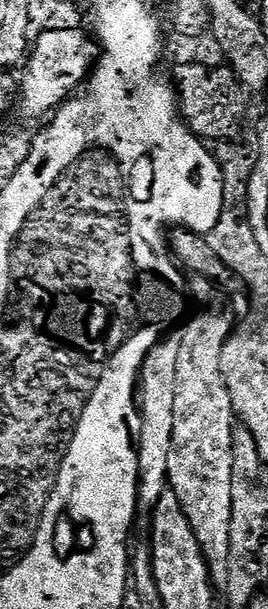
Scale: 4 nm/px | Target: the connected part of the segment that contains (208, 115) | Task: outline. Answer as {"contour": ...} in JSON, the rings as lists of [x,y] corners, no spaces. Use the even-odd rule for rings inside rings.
{"contour":[[[184,61],[175,79],[175,89],[184,123],[196,136],[205,141],[220,141],[224,135],[236,131],[240,118],[246,113],[244,107],[245,88],[228,65],[204,68]]]}

